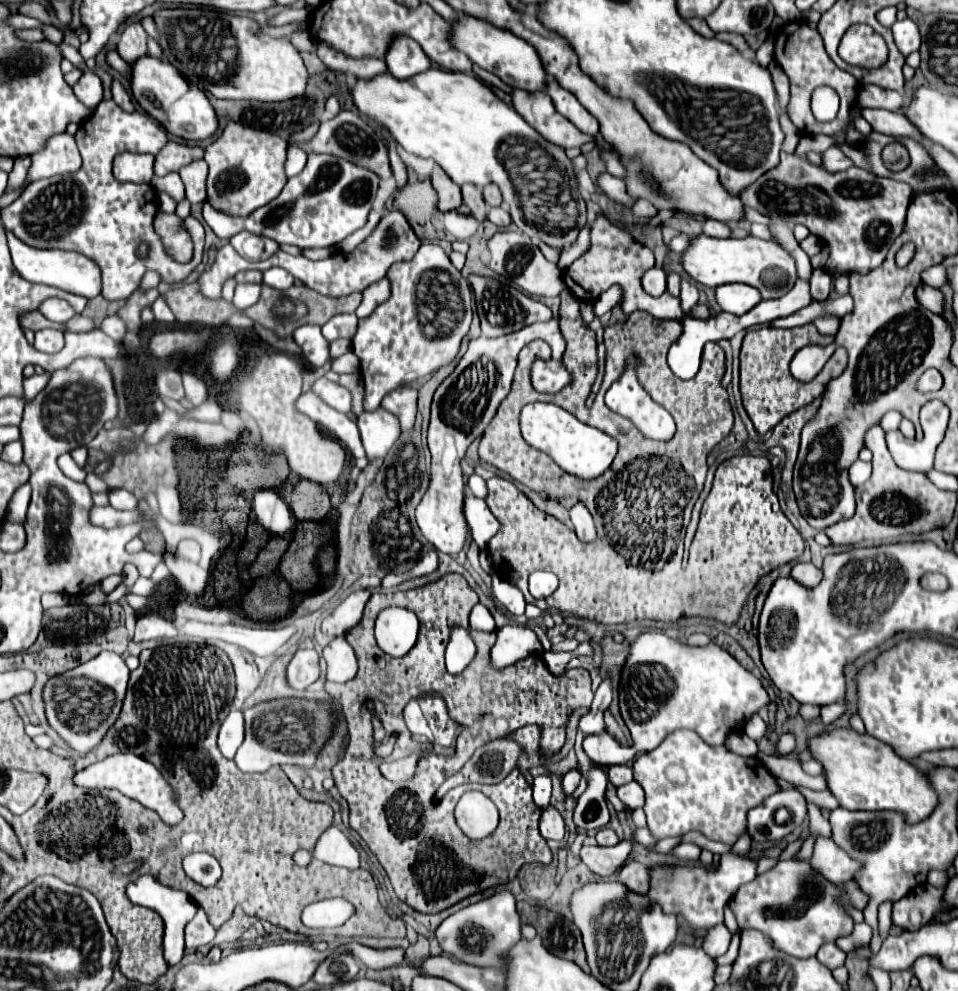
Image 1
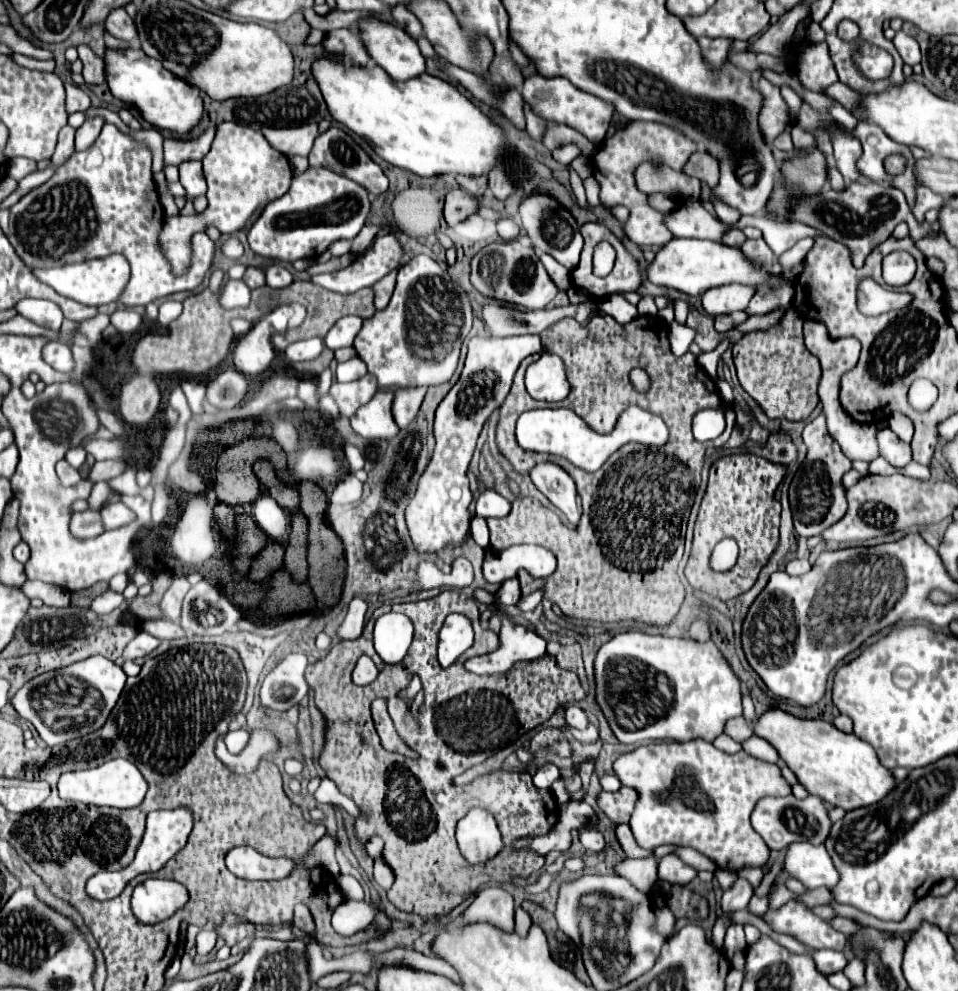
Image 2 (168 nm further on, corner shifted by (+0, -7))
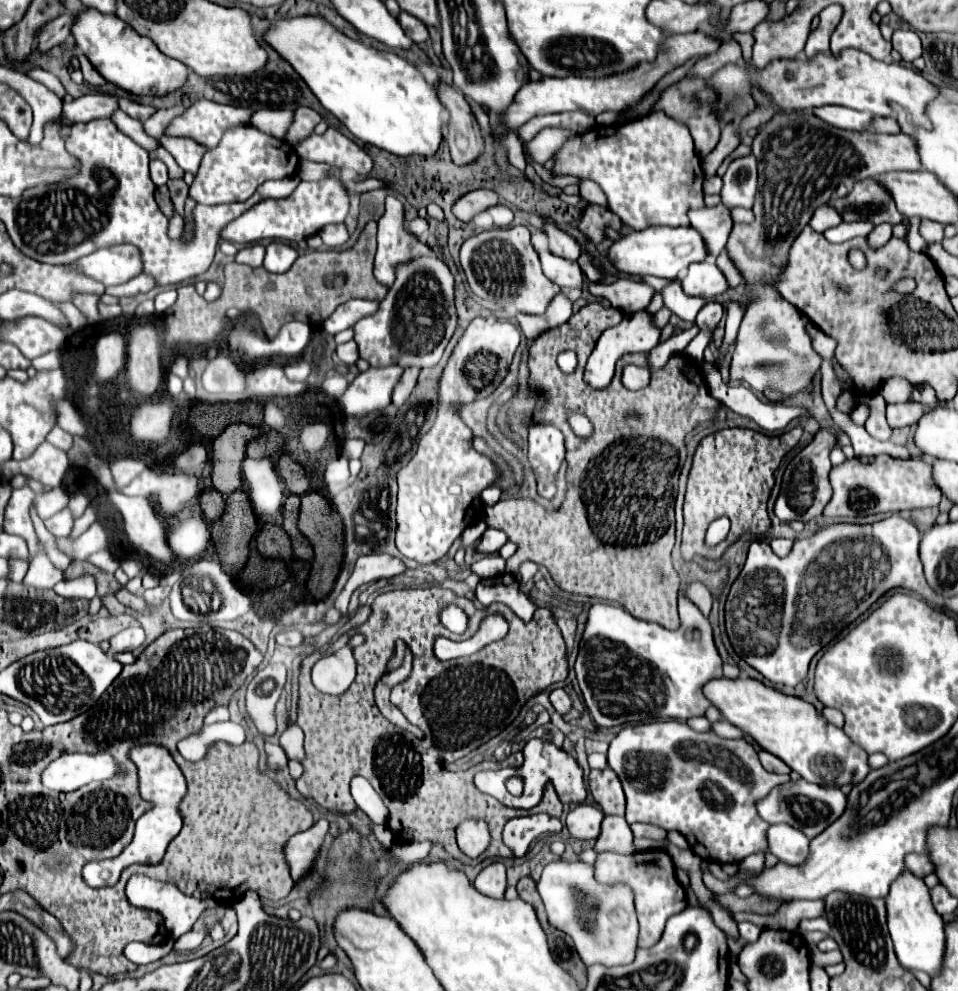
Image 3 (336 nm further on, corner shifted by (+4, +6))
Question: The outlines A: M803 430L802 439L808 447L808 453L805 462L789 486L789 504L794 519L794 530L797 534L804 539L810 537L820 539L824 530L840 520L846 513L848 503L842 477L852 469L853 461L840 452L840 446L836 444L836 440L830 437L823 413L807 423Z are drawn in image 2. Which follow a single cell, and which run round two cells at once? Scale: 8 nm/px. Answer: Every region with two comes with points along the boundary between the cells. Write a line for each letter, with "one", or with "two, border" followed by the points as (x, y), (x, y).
A: one

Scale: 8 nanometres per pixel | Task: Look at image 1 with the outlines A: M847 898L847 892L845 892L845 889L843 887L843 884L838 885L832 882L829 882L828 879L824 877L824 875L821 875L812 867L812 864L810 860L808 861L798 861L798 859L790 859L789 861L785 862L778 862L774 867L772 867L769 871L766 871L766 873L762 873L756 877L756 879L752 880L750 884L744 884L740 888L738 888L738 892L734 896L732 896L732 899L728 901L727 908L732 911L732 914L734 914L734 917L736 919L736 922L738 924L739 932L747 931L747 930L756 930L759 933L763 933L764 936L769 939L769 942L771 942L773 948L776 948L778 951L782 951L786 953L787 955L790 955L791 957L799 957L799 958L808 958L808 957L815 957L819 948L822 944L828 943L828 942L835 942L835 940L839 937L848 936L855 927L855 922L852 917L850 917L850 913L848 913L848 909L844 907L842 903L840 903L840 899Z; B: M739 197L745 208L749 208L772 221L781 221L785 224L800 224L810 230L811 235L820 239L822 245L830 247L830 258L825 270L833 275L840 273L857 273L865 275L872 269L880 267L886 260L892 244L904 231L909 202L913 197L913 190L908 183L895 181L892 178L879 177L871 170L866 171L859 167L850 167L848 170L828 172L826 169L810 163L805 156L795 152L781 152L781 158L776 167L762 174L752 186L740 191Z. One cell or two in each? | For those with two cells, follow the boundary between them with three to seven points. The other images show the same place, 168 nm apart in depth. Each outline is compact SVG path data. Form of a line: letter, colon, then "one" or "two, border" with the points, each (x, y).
A: one
B: one

